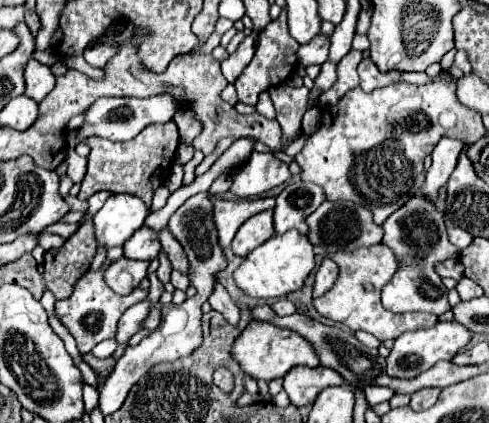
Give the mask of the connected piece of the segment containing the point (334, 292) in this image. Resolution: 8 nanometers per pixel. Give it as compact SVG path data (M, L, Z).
M375 244L369 248L357 248L353 252L335 252L333 260L339 264L339 278L327 294L313 300L315 310L323 318L329 318L333 322L341 322L347 328L351 328L353 332L365 330L365 332L377 336L381 342L395 340L401 332L407 332L407 330L431 328L437 324L435 314L425 314L425 312L393 314L393 312L383 310L381 290L393 278L393 274L399 268L399 260L389 246Z

